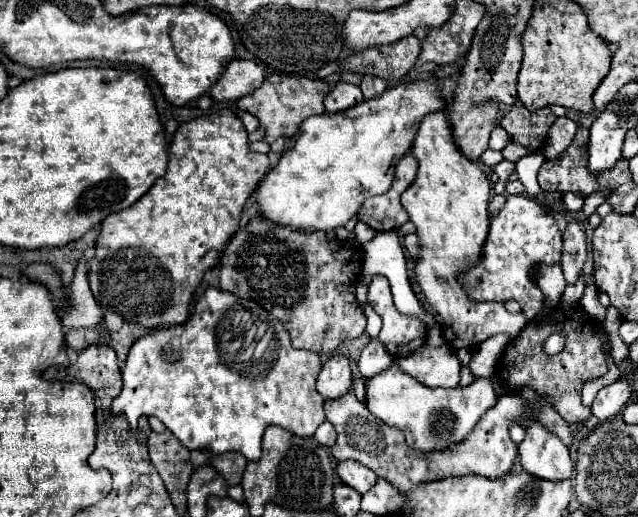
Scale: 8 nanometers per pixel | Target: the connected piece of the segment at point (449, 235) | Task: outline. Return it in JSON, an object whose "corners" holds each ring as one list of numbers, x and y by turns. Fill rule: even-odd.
{"corners":[[443,111,431,113,421,121,411,153,419,161,419,173,415,183,403,193,401,203,415,223,419,237,421,251,413,271,427,303,443,319,447,343,453,349,471,349,497,333,519,335,527,325,527,317,511,315,503,303,471,301,467,291,459,285,459,273,469,271,481,261,481,251,489,233,487,203,491,181,487,173,455,147]]}

